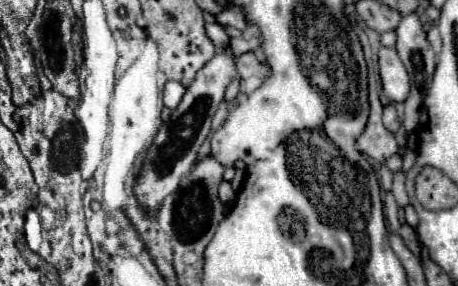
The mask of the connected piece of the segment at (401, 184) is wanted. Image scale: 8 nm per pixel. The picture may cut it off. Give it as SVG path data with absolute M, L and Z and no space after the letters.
M399 170L395 172L395 178L393 178L393 194L395 194L395 200L399 206L407 206L409 204L409 196L405 192L405 172Z

